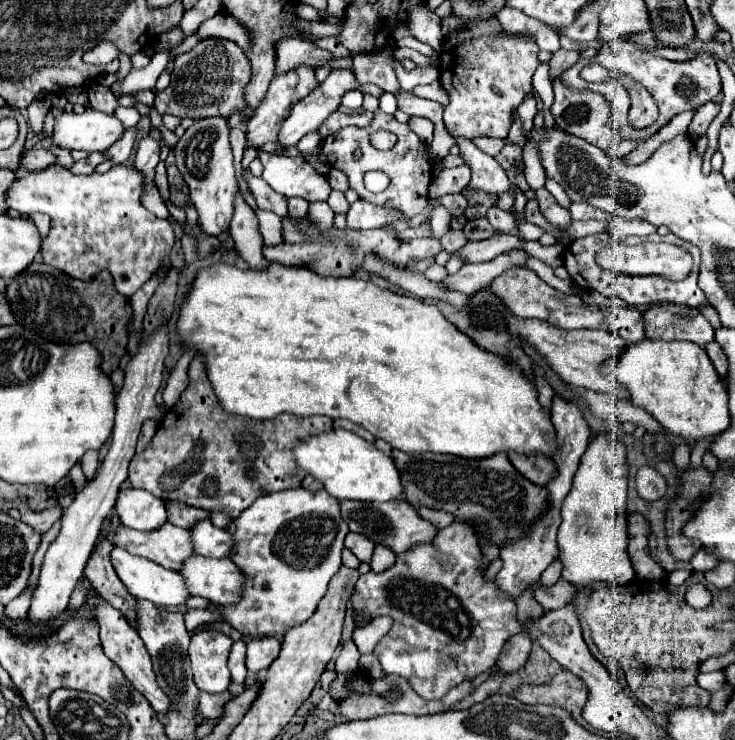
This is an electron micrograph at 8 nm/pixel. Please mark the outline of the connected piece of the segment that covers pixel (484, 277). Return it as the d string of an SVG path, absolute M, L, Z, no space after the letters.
M510 249L510 251L500 253L492 261L464 265L456 275L444 279L444 287L452 287L468 295L474 295L476 291L490 285L490 281L502 275L506 269L526 267L526 261L528 261L528 253L514 253L514 249Z

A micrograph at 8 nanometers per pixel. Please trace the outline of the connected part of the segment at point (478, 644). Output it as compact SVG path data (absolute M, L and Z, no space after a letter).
M456 521L440 529L432 543L416 543L416 547L400 553L396 563L386 571L370 571L360 575L352 595L352 607L360 619L372 621L380 615L392 617L392 629L380 639L374 655L384 671L410 677L414 691L426 701L442 699L464 677L478 675L482 669L490 669L496 663L504 643L512 635L524 631L524 623L520 625L516 619L514 599L504 599L504 595L496 591L496 581L486 579L484 555L478 547L472 527L468 527L468 523Z

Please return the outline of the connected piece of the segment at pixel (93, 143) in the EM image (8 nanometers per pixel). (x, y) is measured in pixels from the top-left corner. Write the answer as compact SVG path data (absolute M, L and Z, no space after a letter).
M88 107L84 113L62 111L60 115L56 115L50 141L60 149L84 149L92 153L106 151L122 137L122 133L124 127L116 117Z

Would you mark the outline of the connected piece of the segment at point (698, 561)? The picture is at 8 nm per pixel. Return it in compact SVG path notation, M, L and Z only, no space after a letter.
M700 549L694 557L692 557L692 567L694 567L694 571L700 571L700 573L706 573L706 571L710 571L710 569L714 569L716 565L718 565L718 559L714 557L714 555L710 555L708 551L704 551L704 549Z

